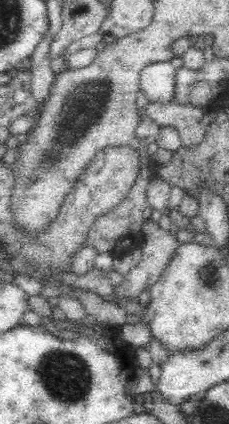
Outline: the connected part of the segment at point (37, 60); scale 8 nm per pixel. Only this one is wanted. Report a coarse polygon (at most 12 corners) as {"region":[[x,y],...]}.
{"region":[[48,28],[30,57],[31,93],[48,97],[56,73],[50,66],[55,37]]}

